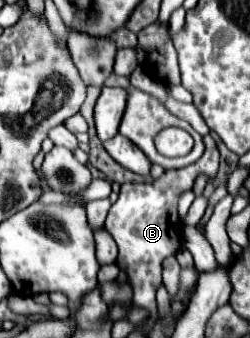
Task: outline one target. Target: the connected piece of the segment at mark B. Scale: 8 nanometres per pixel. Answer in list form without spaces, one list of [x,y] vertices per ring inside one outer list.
[[[205,137],[205,153],[199,161],[183,167],[165,171],[153,183],[123,183],[117,203],[109,209],[105,231],[115,239],[119,247],[117,265],[127,271],[129,283],[133,285],[133,305],[155,311],[155,291],[161,283],[161,261],[175,255],[179,249],[179,195],[193,187],[195,177],[205,173],[213,177],[219,169],[219,151],[213,137]]]

